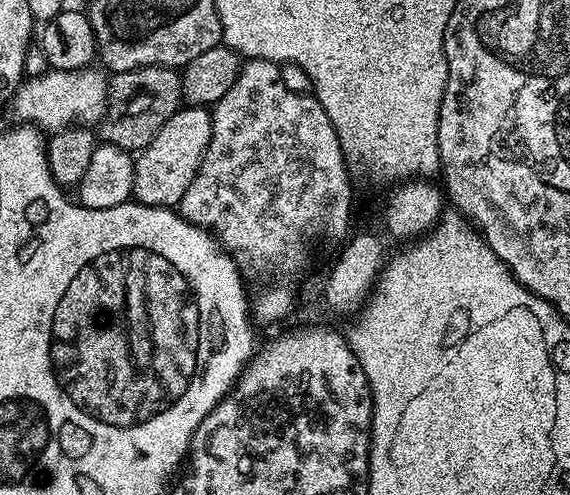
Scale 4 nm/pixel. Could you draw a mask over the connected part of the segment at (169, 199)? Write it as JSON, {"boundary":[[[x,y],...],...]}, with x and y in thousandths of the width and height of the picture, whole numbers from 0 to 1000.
{"boundary":[[[323,212],[309,230],[296,234],[282,267],[275,267],[275,275],[268,275],[265,289],[242,305],[237,319],[235,406],[249,416],[312,418],[318,396],[332,388],[332,372],[339,372],[349,354],[349,335],[356,329],[368,281],[368,220]]]}

